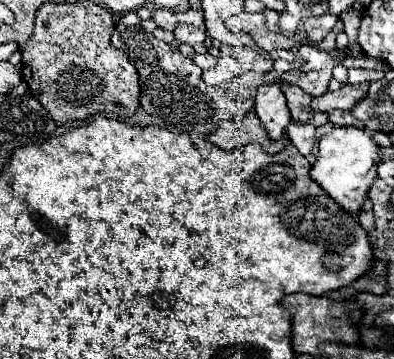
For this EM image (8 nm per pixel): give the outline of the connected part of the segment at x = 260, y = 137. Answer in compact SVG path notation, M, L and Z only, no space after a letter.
M251 112L251 116L239 116L239 120L223 120L223 128L219 128L219 132L211 132L211 144L225 150L245 144L261 144L267 154L277 154L283 150L285 140L269 140L261 120L255 116L255 112Z

